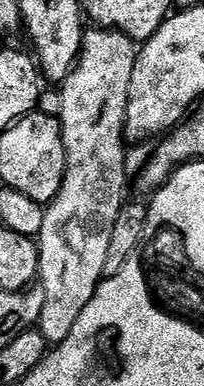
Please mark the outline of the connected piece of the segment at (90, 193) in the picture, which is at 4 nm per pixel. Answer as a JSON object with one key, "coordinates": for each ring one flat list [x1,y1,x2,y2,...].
{"coordinates":[[90,29,82,37,82,54,74,65,69,77,60,84,62,91,62,140,66,154,64,181,60,193,49,203,43,213,43,228,40,229,38,244,38,279,44,293,44,307,40,309,36,327,46,338,47,344,57,345,72,333,76,317,84,313,84,305,92,301,99,283,104,278,104,261,108,261,108,244,112,242,112,229,116,217,120,217,127,202,125,157,128,150,124,142,126,130,126,106,128,89,132,81,132,69,138,56,133,39,119,31]]}

